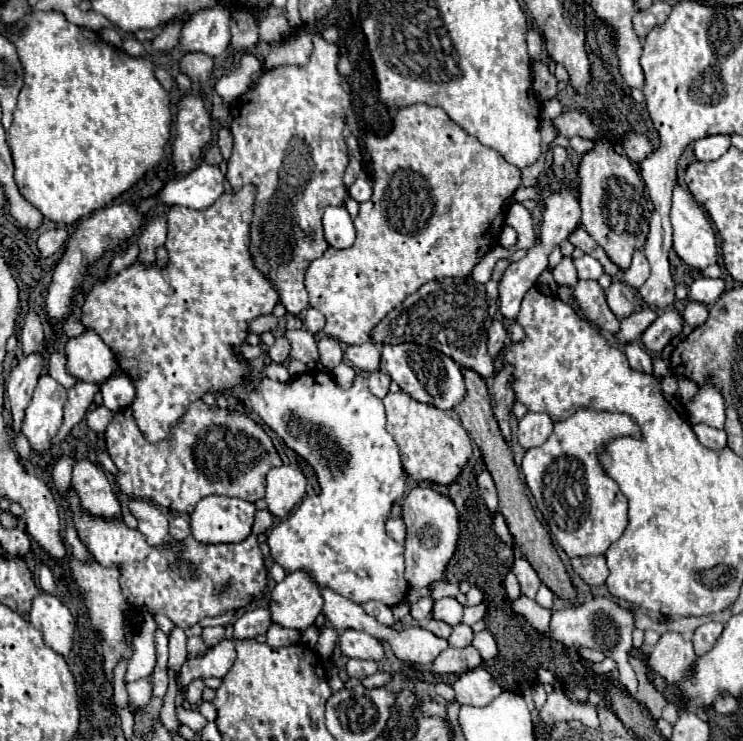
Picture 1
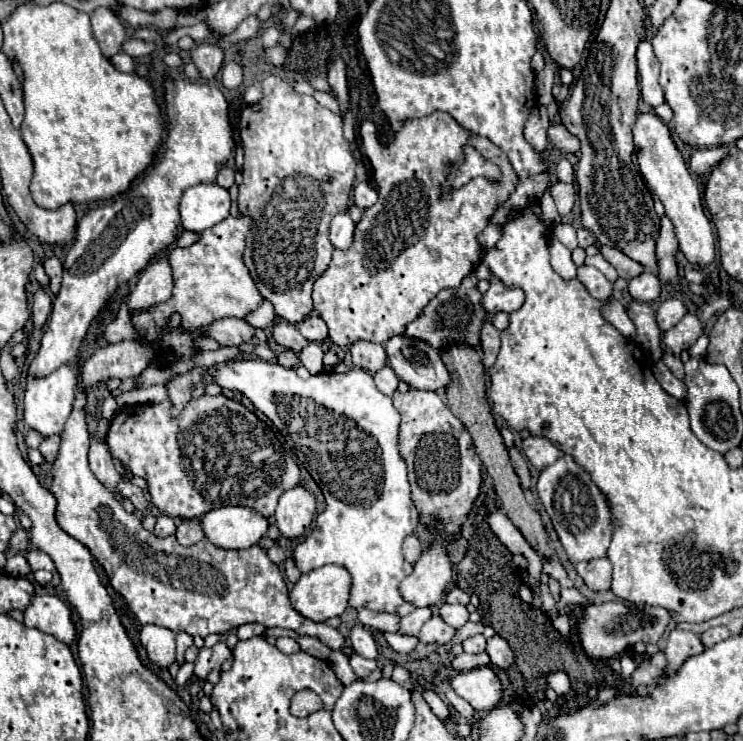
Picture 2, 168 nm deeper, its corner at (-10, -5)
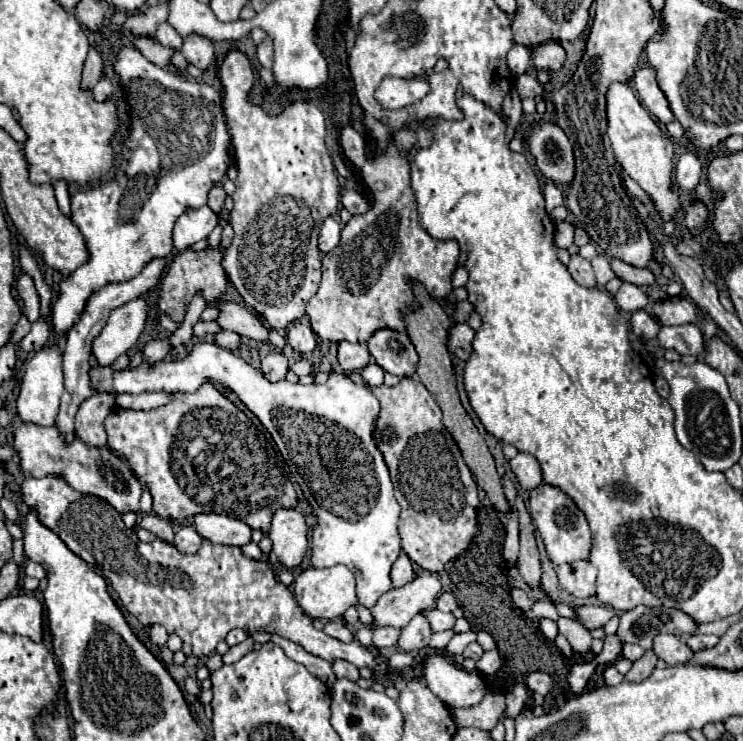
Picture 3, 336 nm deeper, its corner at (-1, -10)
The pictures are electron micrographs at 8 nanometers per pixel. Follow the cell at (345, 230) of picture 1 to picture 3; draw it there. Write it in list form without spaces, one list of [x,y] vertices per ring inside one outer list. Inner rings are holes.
[[[329,216],[325,220],[325,224],[321,226],[321,234],[319,234],[319,250],[321,252],[331,252],[337,244],[339,244],[339,234],[341,234],[341,224]]]

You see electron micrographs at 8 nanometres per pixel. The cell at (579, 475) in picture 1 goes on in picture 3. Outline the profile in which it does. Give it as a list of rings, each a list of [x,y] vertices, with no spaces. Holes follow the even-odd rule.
[[[541,484],[531,490],[529,496],[529,514],[533,518],[533,524],[537,526],[547,554],[553,564],[567,564],[575,560],[589,560],[591,554],[591,530],[585,514],[577,508],[573,498],[569,498],[559,486]]]

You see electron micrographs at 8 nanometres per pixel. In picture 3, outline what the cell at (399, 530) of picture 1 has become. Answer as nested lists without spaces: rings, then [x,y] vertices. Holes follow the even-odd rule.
[[[401,552],[401,556],[395,560],[393,564],[393,570],[391,570],[391,580],[393,580],[393,586],[399,588],[401,584],[407,584],[409,580],[413,580],[415,576],[415,568],[413,568],[413,562],[409,560],[409,556],[405,552]]]

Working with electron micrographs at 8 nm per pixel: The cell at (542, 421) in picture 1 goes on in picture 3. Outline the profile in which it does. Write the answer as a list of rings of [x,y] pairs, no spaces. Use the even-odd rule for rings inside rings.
[[[519,452],[511,460],[511,470],[515,472],[523,490],[533,490],[533,488],[537,488],[537,484],[543,482],[543,472],[541,472],[539,460],[533,454]]]

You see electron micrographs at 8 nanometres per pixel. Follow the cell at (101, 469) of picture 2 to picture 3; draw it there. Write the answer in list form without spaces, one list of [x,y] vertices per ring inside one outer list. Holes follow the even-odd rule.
[[[97,392],[87,398],[75,418],[75,436],[89,448],[103,448],[107,444],[107,434],[103,430],[103,420],[115,408],[115,398],[107,392]]]

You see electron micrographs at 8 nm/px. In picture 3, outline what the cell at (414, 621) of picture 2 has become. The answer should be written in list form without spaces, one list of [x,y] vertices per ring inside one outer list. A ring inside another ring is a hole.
[[[391,626],[375,628],[373,630],[373,646],[375,648],[391,648],[391,646],[397,646],[399,634],[401,634],[401,630],[399,628],[391,628]]]

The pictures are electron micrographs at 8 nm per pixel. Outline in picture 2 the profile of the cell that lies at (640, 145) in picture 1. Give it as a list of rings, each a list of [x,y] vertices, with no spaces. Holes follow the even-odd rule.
[[[640,113],[636,115],[636,121],[632,125],[634,135],[634,153],[640,167],[640,173],[648,185],[648,189],[662,201],[666,217],[674,225],[676,239],[680,243],[680,251],[686,255],[686,259],[694,265],[708,265],[714,261],[714,235],[710,221],[704,215],[702,209],[702,195],[698,189],[698,183],[690,175],[668,125],[656,115],[656,113]]]

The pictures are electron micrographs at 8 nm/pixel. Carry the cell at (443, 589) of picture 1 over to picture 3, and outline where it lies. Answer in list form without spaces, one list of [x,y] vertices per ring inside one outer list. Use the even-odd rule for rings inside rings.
[[[443,592],[439,596],[439,600],[437,600],[437,608],[443,610],[443,612],[453,612],[457,608],[457,602],[455,602],[453,594],[451,592]]]

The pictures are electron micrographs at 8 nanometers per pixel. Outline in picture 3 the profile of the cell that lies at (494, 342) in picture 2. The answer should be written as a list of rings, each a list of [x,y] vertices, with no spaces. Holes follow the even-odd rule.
[[[455,324],[449,334],[449,350],[457,356],[457,360],[469,360],[473,354],[473,338],[475,330],[469,324]]]

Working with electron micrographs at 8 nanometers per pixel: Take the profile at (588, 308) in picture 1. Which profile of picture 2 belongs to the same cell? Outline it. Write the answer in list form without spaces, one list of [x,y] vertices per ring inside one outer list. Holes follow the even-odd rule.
[[[580,265],[578,267],[578,279],[584,283],[584,287],[588,289],[588,293],[596,299],[606,301],[612,293],[612,283],[596,269],[590,265]]]

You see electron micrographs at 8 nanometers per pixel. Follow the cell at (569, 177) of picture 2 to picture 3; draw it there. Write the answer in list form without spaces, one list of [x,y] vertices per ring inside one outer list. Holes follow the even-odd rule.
[[[547,180],[545,184],[545,204],[547,204],[547,210],[551,212],[555,206],[561,206],[563,204],[563,194],[559,190],[559,186],[551,180]]]

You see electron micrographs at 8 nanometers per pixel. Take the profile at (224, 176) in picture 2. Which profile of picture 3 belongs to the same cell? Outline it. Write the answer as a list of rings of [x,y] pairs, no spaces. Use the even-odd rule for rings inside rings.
[[[213,186],[211,192],[209,192],[209,208],[213,208],[215,212],[219,212],[223,208],[223,202],[225,202],[225,190],[221,186]]]

